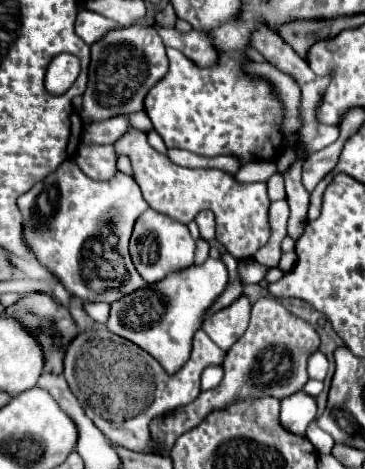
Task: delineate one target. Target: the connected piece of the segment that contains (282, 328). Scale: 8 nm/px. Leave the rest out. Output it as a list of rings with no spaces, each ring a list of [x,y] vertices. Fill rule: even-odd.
[[[275,297],[259,299],[251,307],[251,321],[247,331],[237,339],[237,343],[233,343],[233,347],[225,355],[225,361],[223,361],[225,375],[219,387],[201,391],[195,401],[183,407],[183,411],[175,409],[163,415],[161,421],[159,417],[151,421],[149,429],[153,431],[155,441],[161,445],[161,453],[169,453],[177,437],[185,433],[187,429],[193,429],[195,425],[199,425],[207,417],[207,413],[211,413],[217,407],[229,405],[229,401],[237,397],[271,395],[281,399],[301,391],[309,379],[307,359],[311,353],[317,351],[317,347],[319,347],[319,335],[309,323],[305,323],[299,317],[293,317]]]

